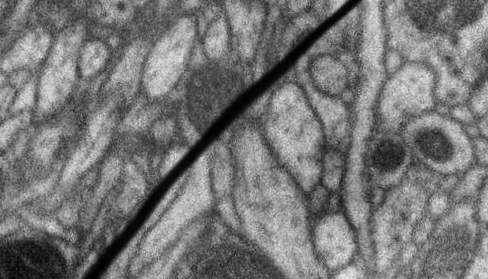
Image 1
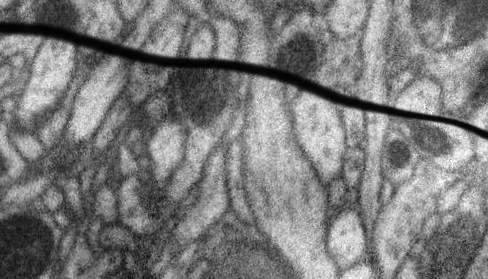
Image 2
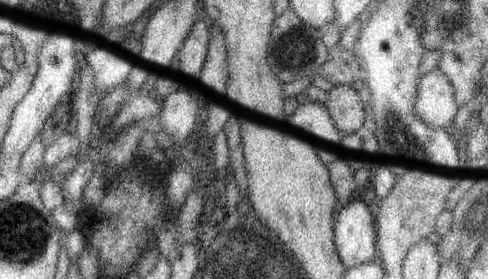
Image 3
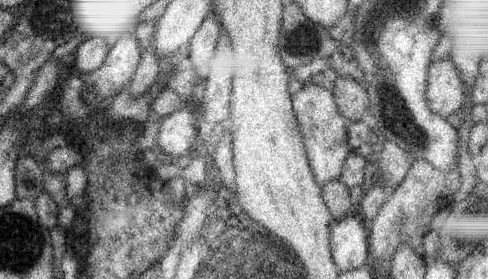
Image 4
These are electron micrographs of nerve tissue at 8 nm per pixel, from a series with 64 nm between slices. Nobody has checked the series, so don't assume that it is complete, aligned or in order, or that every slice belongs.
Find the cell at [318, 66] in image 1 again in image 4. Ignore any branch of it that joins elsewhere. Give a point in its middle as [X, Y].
[350, 97]

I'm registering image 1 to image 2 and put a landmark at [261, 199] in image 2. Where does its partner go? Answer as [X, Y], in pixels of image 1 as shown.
[245, 197]

